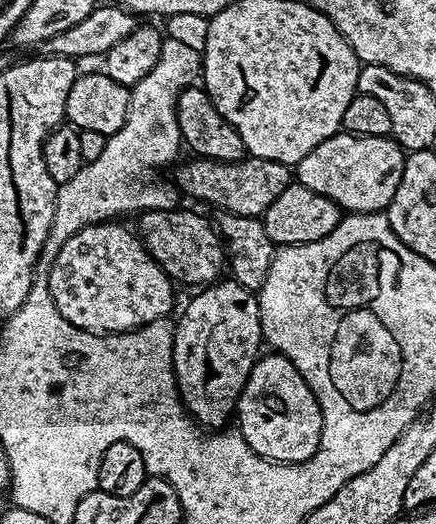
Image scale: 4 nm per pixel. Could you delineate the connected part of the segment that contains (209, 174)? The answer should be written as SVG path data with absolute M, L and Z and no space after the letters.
M246 155L245 159L235 162L189 158L178 170L175 184L184 195L186 192L197 200L206 200L214 204L214 209L261 218L267 206L271 206L271 202L275 202L275 198L279 198L279 194L283 194L283 190L287 190L287 186L294 180L290 165L275 162L271 158Z

